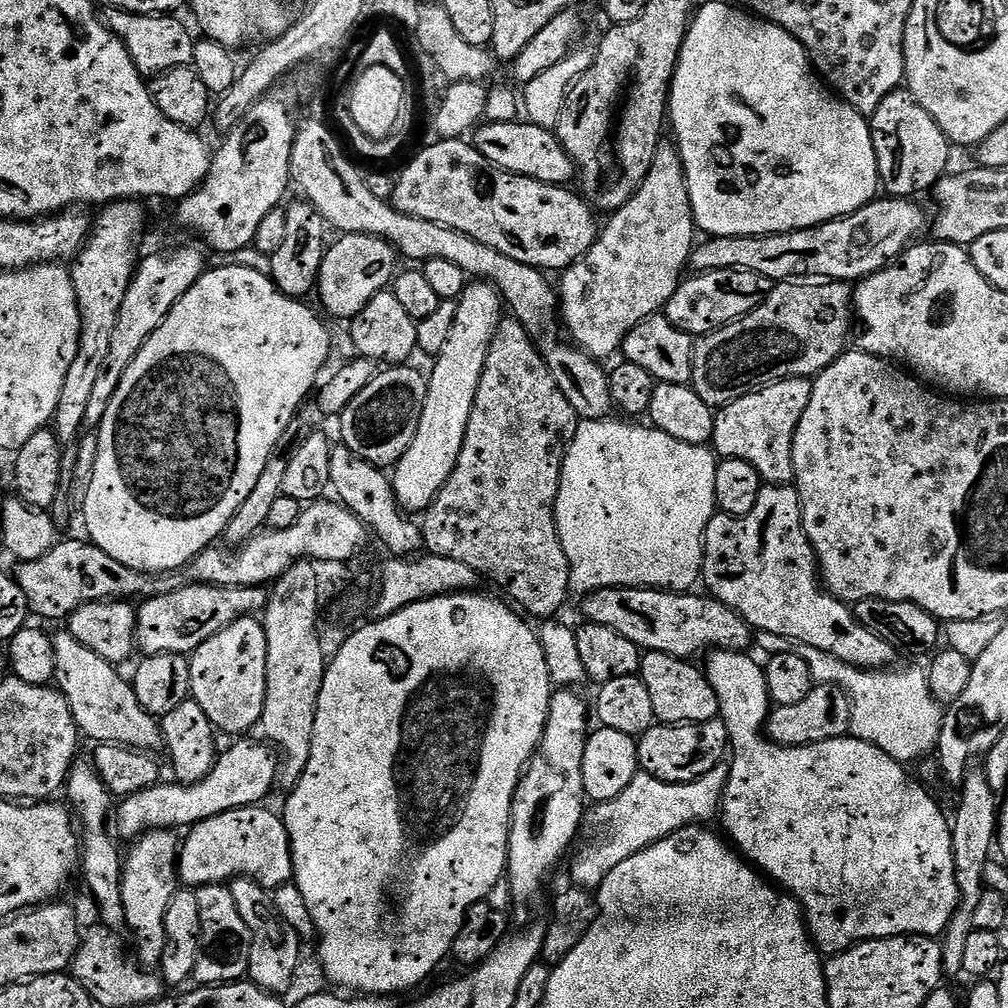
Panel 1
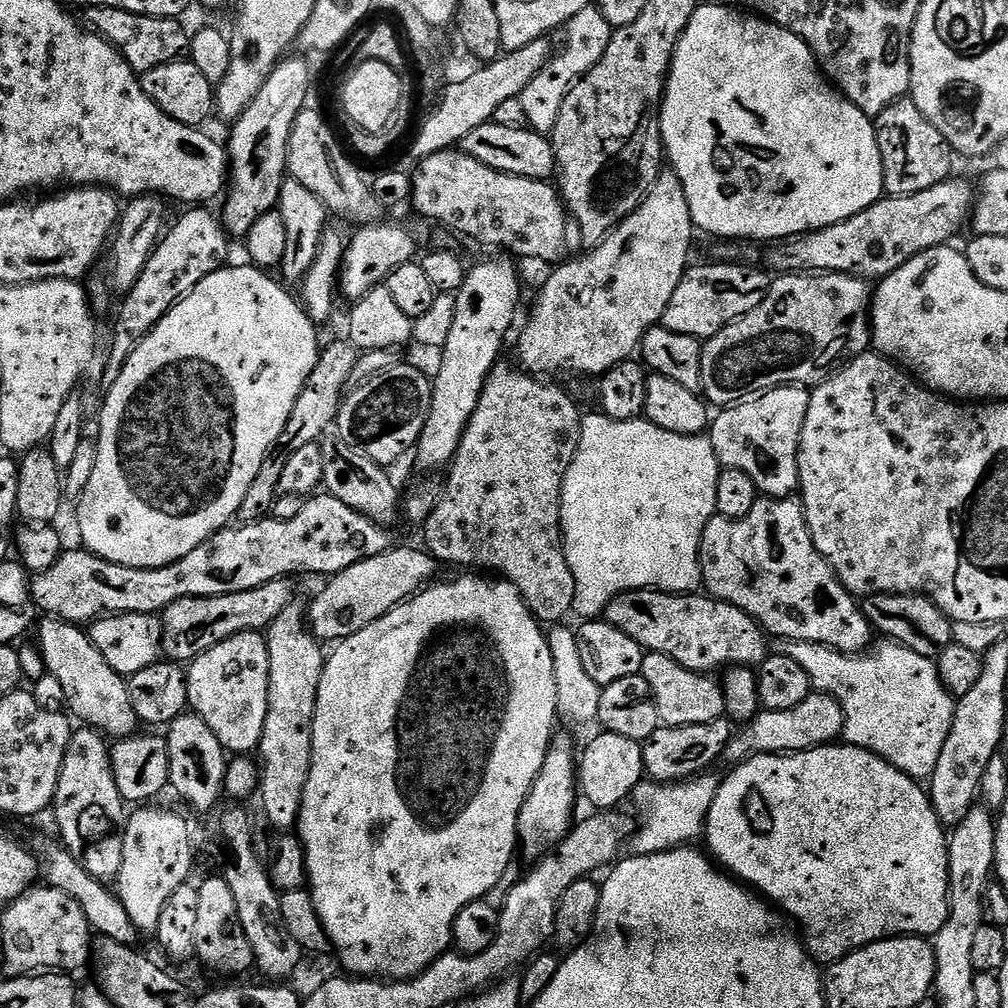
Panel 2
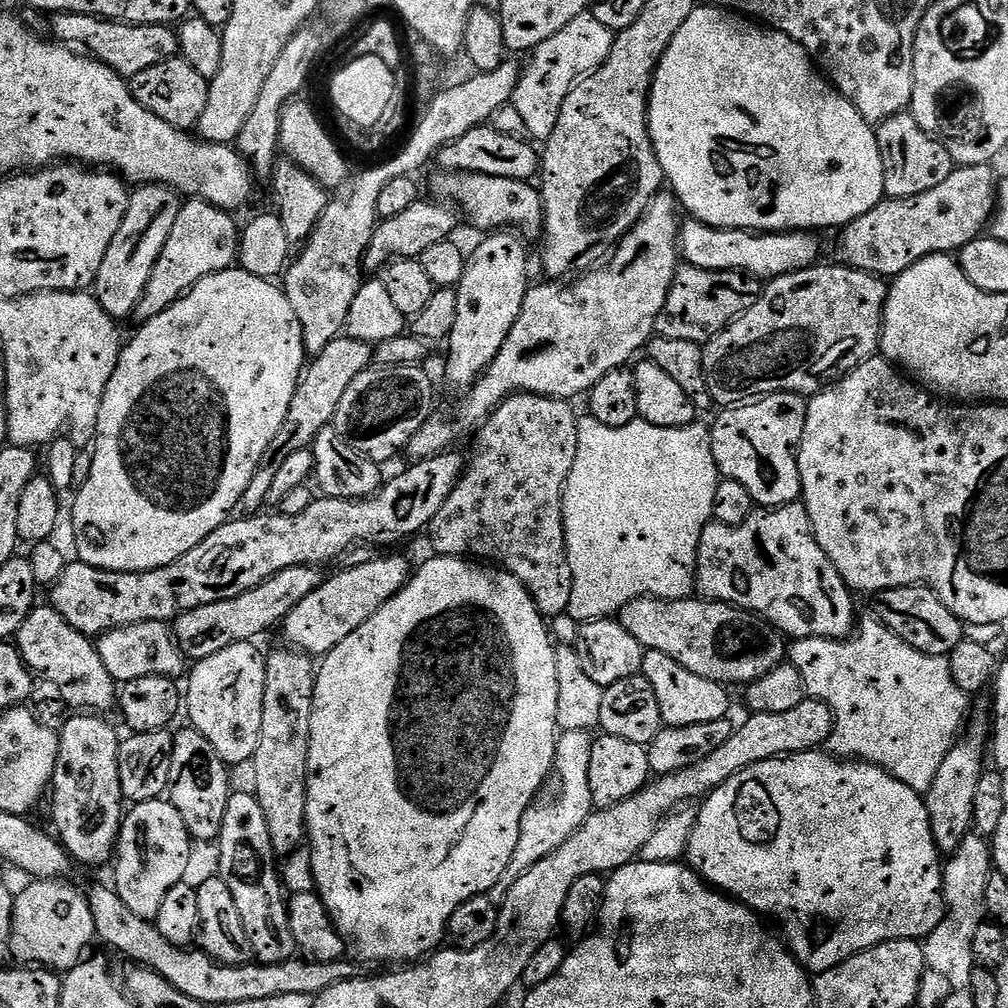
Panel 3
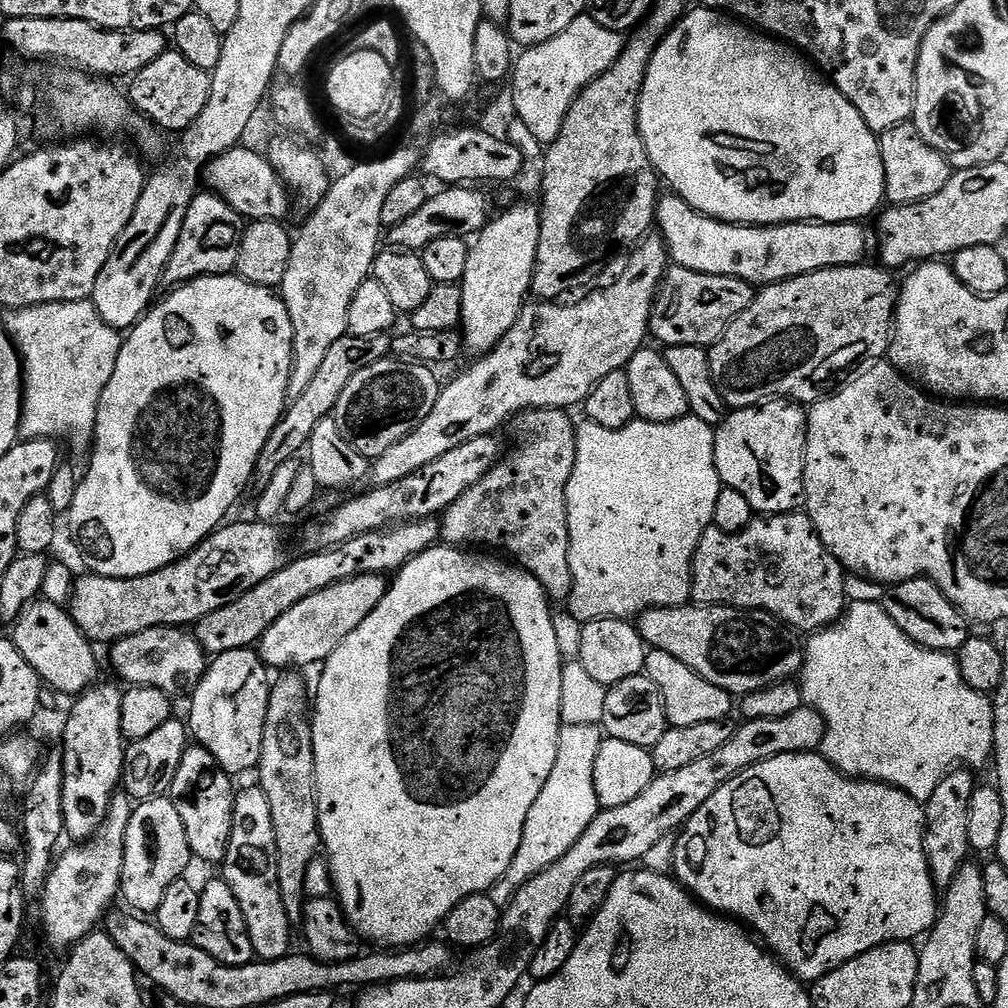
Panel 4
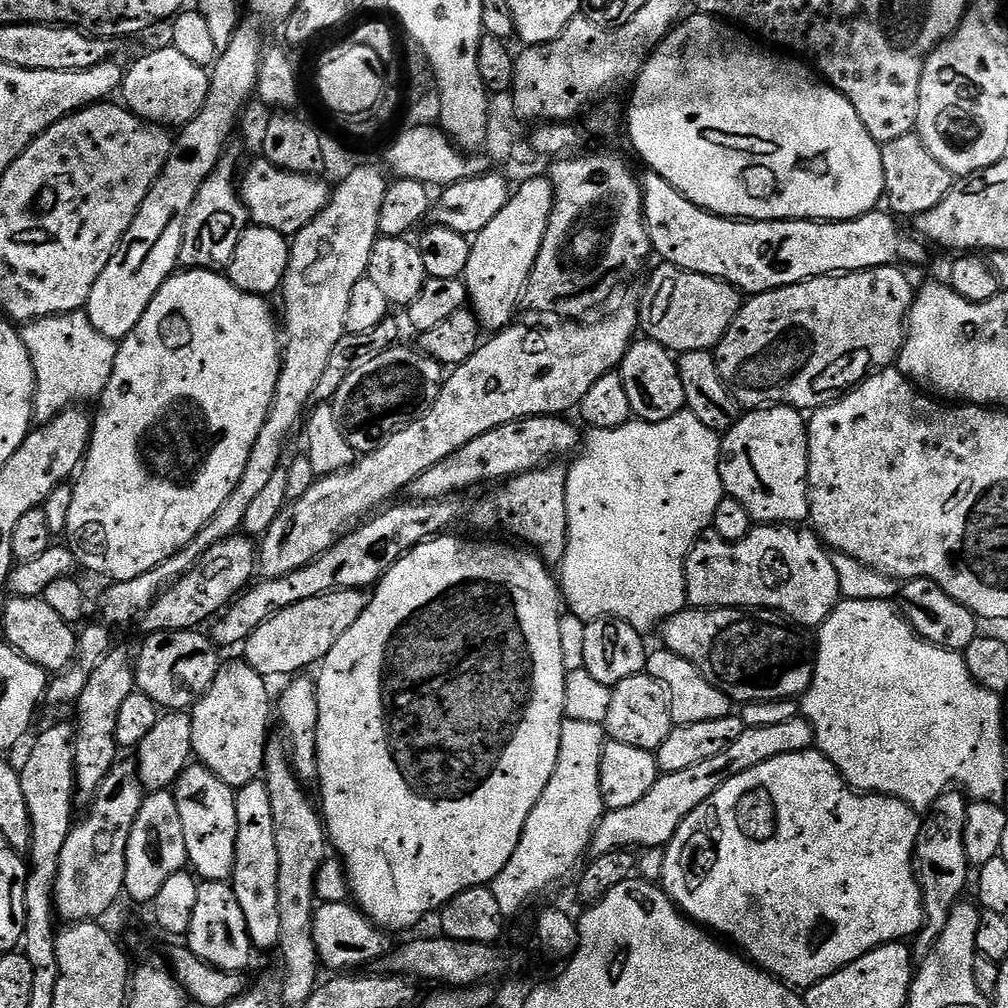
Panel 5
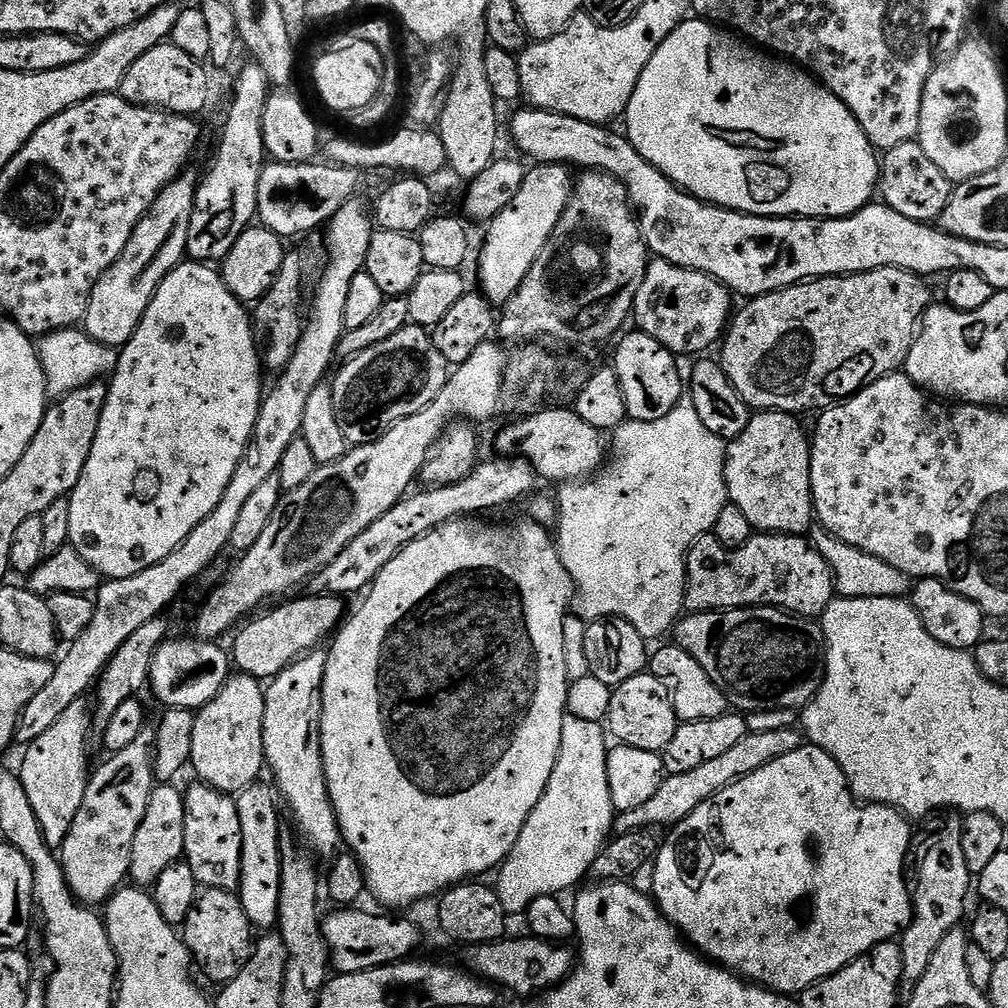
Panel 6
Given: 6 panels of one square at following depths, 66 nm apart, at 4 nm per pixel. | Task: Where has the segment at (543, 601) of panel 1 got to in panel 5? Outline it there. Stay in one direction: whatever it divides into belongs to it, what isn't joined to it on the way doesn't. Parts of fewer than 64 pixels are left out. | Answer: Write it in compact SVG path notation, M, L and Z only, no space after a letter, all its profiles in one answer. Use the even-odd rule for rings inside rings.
M553 462L531 472L523 472L501 483L489 496L471 505L466 520L480 532L505 532L513 541L527 546L544 559L549 566L559 566L564 561L568 541L566 518L566 478L568 468Z

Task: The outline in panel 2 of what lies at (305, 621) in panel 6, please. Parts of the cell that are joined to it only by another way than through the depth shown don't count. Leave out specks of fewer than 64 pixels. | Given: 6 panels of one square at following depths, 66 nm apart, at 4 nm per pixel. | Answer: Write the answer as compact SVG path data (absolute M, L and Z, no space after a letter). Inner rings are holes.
M393 546L382 554L374 554L374 558L354 562L354 566L331 577L325 583L328 585L313 598L312 604L310 600L306 608L306 619L312 635L321 642L345 640L423 592L437 579L438 562L431 552L420 548Z

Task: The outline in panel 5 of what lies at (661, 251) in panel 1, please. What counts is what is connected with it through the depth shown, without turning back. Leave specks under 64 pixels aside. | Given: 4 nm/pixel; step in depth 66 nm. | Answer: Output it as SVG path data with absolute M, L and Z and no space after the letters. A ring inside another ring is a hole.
M635 307L620 308L605 320L596 320L593 324L556 322L560 324L544 328L541 332L520 323L513 323L489 335L492 337L489 340L487 337L469 360L455 365L441 384L438 398L423 416L417 416L404 425L379 448L363 453L351 468L317 478L314 486L310 486L302 498L285 504L258 544L258 564L263 575L271 578L302 570L302 566L326 554L326 550L333 548L341 536L361 523L369 513L387 505L395 492L403 493L414 478L418 478L418 474L430 470L430 466L442 462L466 446L466 442L478 438L478 434L486 434L486 430L494 430L494 426L502 426L506 422L525 420L528 416L559 416L568 414L571 408L573 411L582 398L586 398L586 390L590 390L590 386L594 386L602 374L619 369L628 348L638 336L638 312Z

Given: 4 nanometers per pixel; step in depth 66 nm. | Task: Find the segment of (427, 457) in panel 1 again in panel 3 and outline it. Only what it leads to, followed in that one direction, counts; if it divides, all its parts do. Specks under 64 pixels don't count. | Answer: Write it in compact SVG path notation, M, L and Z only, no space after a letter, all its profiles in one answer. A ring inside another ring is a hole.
M508 230L493 231L483 239L470 252L466 270L455 287L458 319L455 320L454 330L450 330L446 341L448 361L444 364L444 376L450 387L460 388L459 390L471 389L492 365L514 322L518 322L522 302L530 287L528 252L523 244L525 241Z

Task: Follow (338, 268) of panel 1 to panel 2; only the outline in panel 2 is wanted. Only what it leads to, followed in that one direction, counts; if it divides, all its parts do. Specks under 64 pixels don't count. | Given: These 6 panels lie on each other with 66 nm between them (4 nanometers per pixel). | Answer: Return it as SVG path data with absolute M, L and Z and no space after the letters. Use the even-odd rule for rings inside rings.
M379 222L366 224L355 229L348 241L348 249L344 261L340 263L338 288L341 293L349 296L349 301L360 300L367 292L381 287L387 281L388 275L398 266L411 264L417 259L416 240L408 228L400 224Z

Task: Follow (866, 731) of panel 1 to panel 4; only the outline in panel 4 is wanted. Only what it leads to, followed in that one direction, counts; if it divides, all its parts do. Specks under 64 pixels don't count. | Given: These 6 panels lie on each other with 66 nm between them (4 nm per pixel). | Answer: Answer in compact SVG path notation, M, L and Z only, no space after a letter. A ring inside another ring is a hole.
M849 603L844 609L843 616L836 623L811 633L804 644L804 668L798 680L805 705L818 710L818 714L822 714L826 722L826 734L818 749L819 755L825 756L845 776L876 780L880 784L892 784L898 790L913 796L914 799L926 802L930 794L934 794L934 789L940 785L942 778L957 765L977 770L976 768L982 767L987 760L989 763L993 759L992 700L985 693L970 690L970 686L966 686L966 678L962 678L962 670L958 670L955 655L924 648L921 644L915 644L906 634L902 634L902 630L898 630L898 622L894 622L894 618L886 614L883 603Z

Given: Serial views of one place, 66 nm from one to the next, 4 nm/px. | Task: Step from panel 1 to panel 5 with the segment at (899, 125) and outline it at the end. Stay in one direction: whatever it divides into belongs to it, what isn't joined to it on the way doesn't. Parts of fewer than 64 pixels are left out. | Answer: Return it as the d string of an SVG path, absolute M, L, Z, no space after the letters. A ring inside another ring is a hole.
M909 134L902 138L894 138L894 142L886 142L880 149L882 154L882 174L884 175L884 200L887 207L897 217L909 216L915 218L921 216L926 210L932 210L946 198L954 183L952 173L926 150L926 146L920 141L919 136Z

